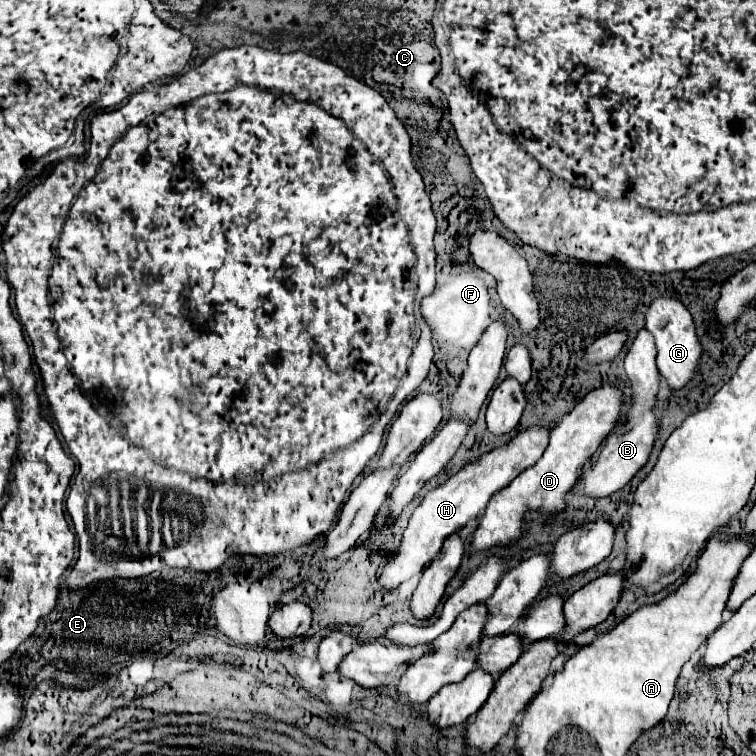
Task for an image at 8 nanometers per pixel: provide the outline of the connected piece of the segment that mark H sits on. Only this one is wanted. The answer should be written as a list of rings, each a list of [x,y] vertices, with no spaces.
[[[530,427],[522,433],[518,433],[508,445],[486,453],[482,459],[474,461],[472,465],[464,465],[444,485],[430,491],[424,497],[424,501],[420,503],[420,507],[414,511],[414,515],[410,517],[410,523],[402,535],[400,547],[388,559],[384,571],[378,579],[380,587],[384,591],[394,591],[400,583],[408,581],[410,577],[414,577],[416,573],[426,569],[436,559],[444,541],[450,535],[464,529],[472,519],[476,519],[486,509],[490,497],[496,491],[508,487],[508,483],[512,483],[512,479],[516,475],[520,475],[524,469],[532,467],[540,459],[544,445],[548,443],[548,431],[550,431],[550,427]]]

